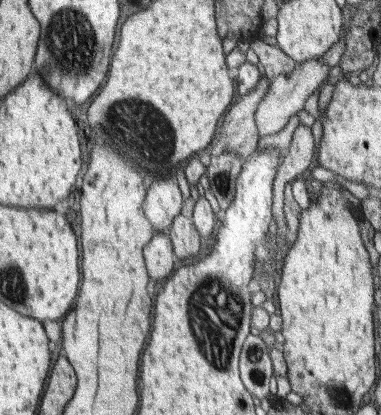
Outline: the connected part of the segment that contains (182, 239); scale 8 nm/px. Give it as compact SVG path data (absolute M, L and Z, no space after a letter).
M178 215L174 218L168 236L171 240L174 254L178 260L196 256L201 248L202 240L192 224L192 219L184 215Z

